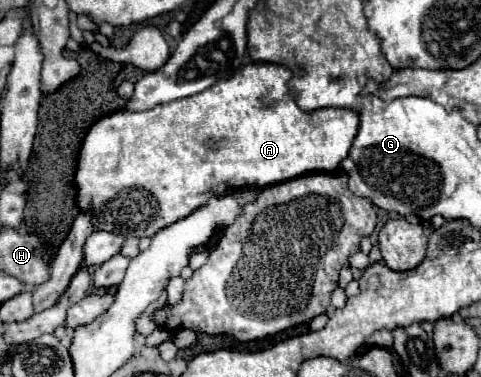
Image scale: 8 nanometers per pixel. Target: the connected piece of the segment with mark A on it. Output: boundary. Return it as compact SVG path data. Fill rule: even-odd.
M247 64L243 66L233 78L227 80L219 80L217 84L213 84L211 88L181 98L181 100L173 100L167 104L157 104L149 110L141 110L141 112L131 112L127 108L123 110L115 110L111 114L101 116L97 122L91 124L91 128L87 130L83 142L81 142L81 150L79 150L79 160L77 160L77 170L75 170L75 178L73 184L77 188L77 196L75 196L75 204L79 206L79 210L89 212L93 210L93 228L95 230L107 230L107 232L117 232L123 236L153 236L157 234L161 228L173 224L173 220L179 220L181 216L187 216L189 212L193 212L193 208L199 208L201 204L205 204L205 200L209 200L211 192L225 192L227 186L229 188L265 188L271 184L279 184L297 176L303 176L307 172L315 172L315 170L325 170L329 172L331 168L337 168L341 164L341 160L347 156L353 138L357 136L357 128L359 128L359 116L353 110L345 110L345 108L323 108L323 110L315 110L315 112L303 112L293 96L289 94L289 78L291 78L291 70L287 66L277 66L277 64ZM217 138L223 142L217 142L217 152L215 150L207 150L203 148L203 142Z

